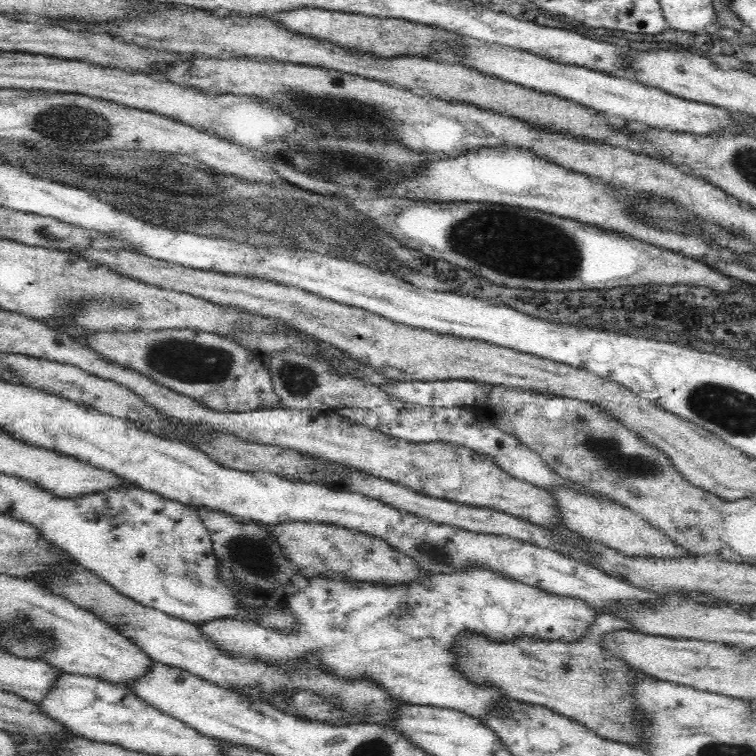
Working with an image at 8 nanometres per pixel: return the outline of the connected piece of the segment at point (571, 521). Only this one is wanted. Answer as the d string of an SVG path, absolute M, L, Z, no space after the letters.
M561 488L548 491L551 491L556 497L559 517L565 524L565 528L573 530L586 540L602 544L629 557L668 560L693 556L691 552L682 549L682 546L672 542L672 539L666 537L661 530L656 530L651 524L648 524L639 514L624 506L608 503L604 499L588 497L570 489Z

